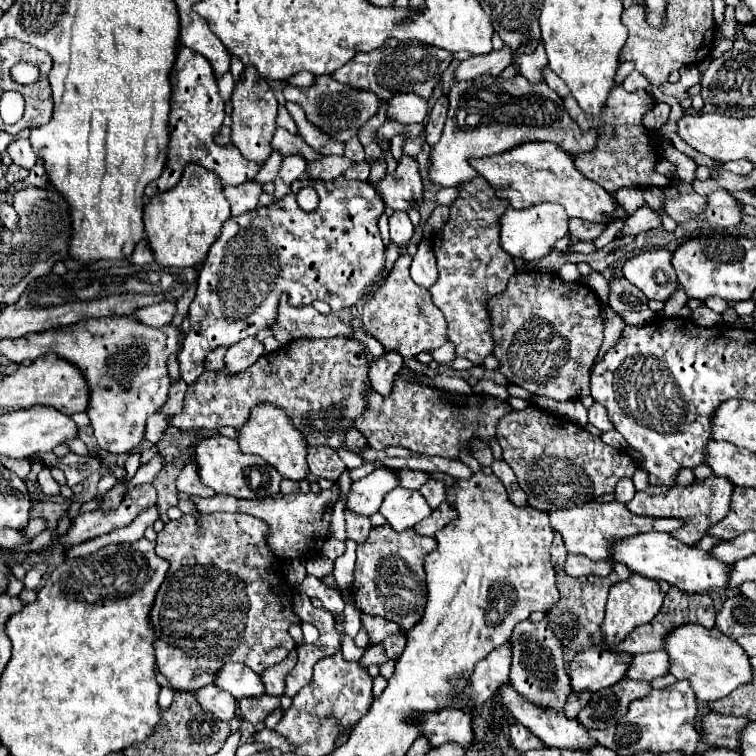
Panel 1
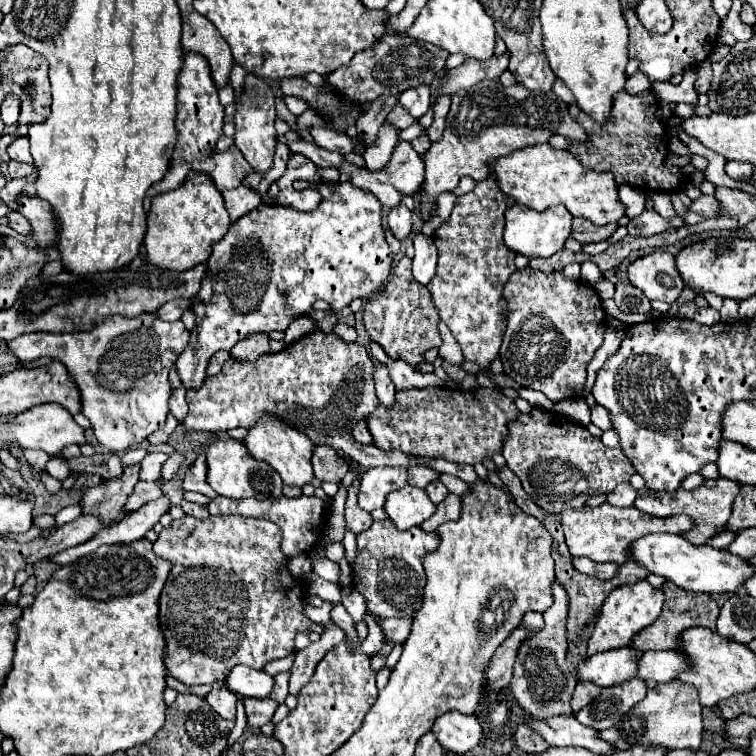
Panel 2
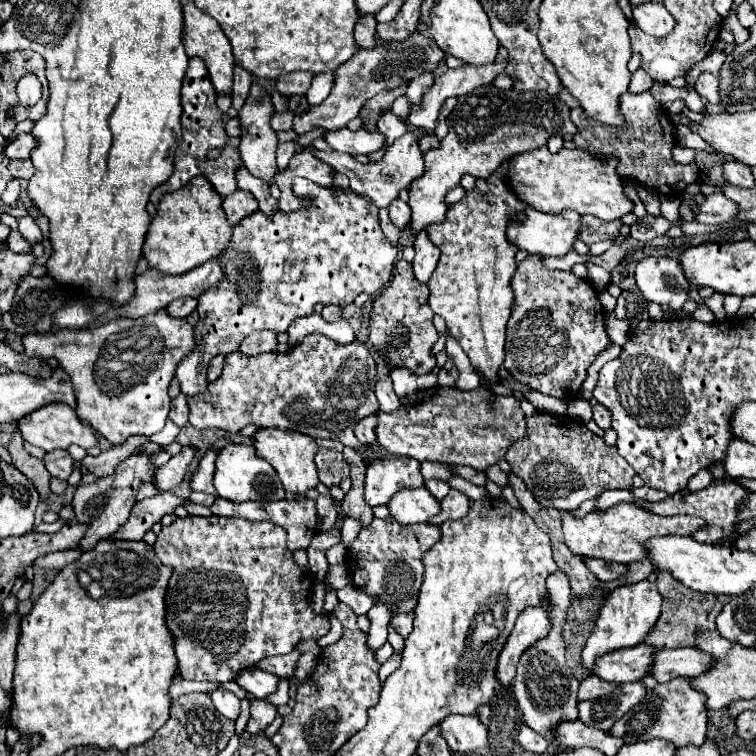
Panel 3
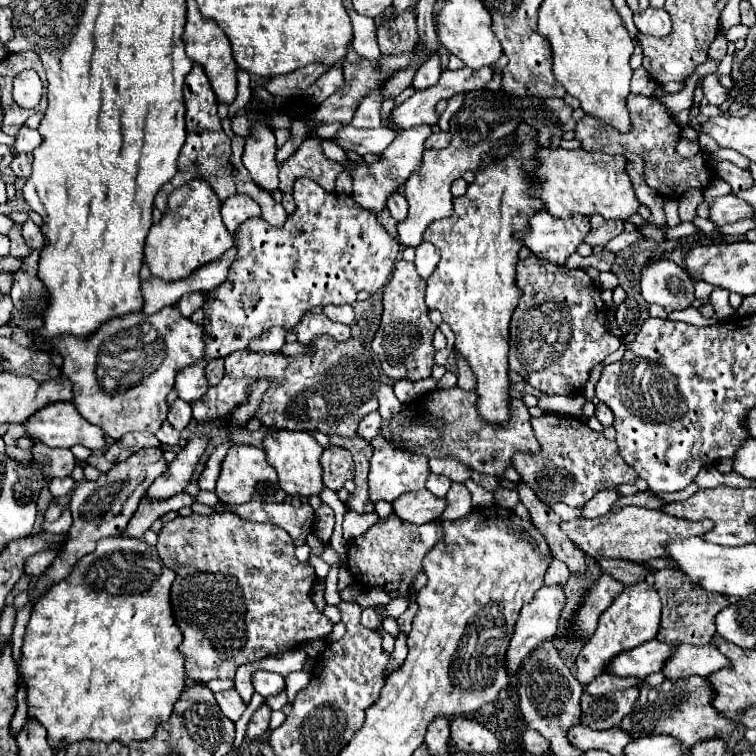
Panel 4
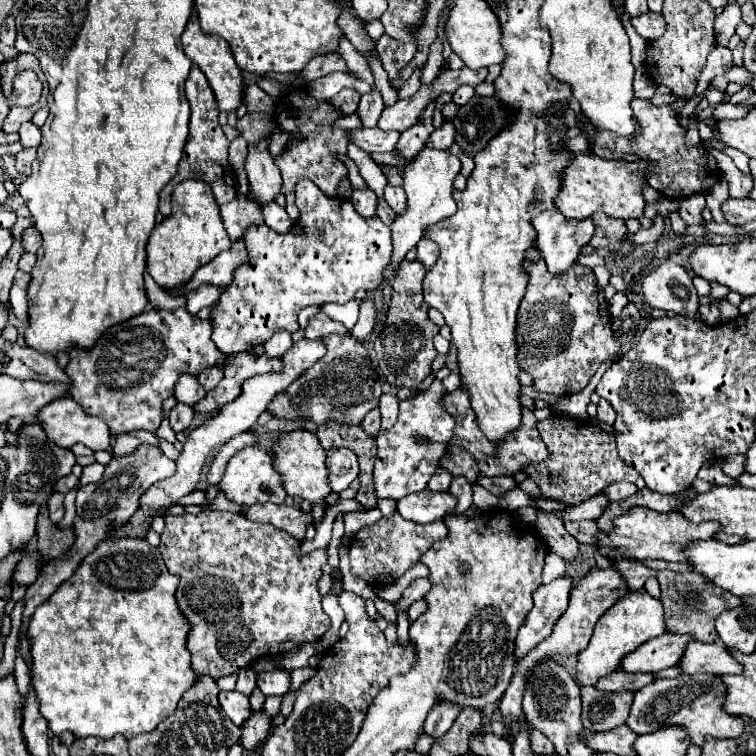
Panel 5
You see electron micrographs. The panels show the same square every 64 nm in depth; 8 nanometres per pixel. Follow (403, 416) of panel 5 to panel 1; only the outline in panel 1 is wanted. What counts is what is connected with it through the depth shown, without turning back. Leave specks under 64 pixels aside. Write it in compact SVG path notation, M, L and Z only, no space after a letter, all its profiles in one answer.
M378 468L372 474L352 482L346 496L346 510L360 516L372 516L378 512L384 496L398 486L394 470Z

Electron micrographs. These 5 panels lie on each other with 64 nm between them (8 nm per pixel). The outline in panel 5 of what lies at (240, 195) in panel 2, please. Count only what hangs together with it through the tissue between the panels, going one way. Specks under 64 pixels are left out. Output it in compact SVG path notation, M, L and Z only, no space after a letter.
M234 198L232 202L226 202L224 206L220 206L220 214L232 242L240 240L248 226L264 222L262 208L256 206L256 202L252 202L250 198Z

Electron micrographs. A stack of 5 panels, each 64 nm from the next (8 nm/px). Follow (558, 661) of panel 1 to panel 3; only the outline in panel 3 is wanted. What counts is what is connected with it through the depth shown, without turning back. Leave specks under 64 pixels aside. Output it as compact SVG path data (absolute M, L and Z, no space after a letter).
M556 570L550 578L546 580L546 587L551 596L551 607L548 610L548 618L552 622L552 630L548 632L546 638L540 638L534 646L524 650L520 662L518 662L518 672L512 682L512 690L518 702L518 708L524 714L524 722L542 734L546 740L556 744L556 738L552 738L552 726L562 722L562 720L576 720L578 718L578 680L572 676L572 670L566 666L564 660L564 638L562 630L568 618L568 608L570 608L570 586L568 578Z

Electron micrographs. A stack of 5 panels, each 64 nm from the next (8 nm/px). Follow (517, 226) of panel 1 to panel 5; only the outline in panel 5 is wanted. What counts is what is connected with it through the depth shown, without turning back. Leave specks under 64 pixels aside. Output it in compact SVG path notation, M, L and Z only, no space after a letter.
M556 210L538 214L532 218L532 224L536 228L534 248L552 274L568 270L580 254L580 248L594 236L594 222L590 218L568 220Z

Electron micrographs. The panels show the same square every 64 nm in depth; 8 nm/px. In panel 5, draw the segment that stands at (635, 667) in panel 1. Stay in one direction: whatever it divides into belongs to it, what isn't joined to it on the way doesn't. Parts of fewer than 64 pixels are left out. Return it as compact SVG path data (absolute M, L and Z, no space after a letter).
M716 640L710 644L702 642L688 642L684 648L684 658L680 658L678 668L682 674L698 674L698 672L708 672L708 674L740 674L742 666L728 654L726 646Z

